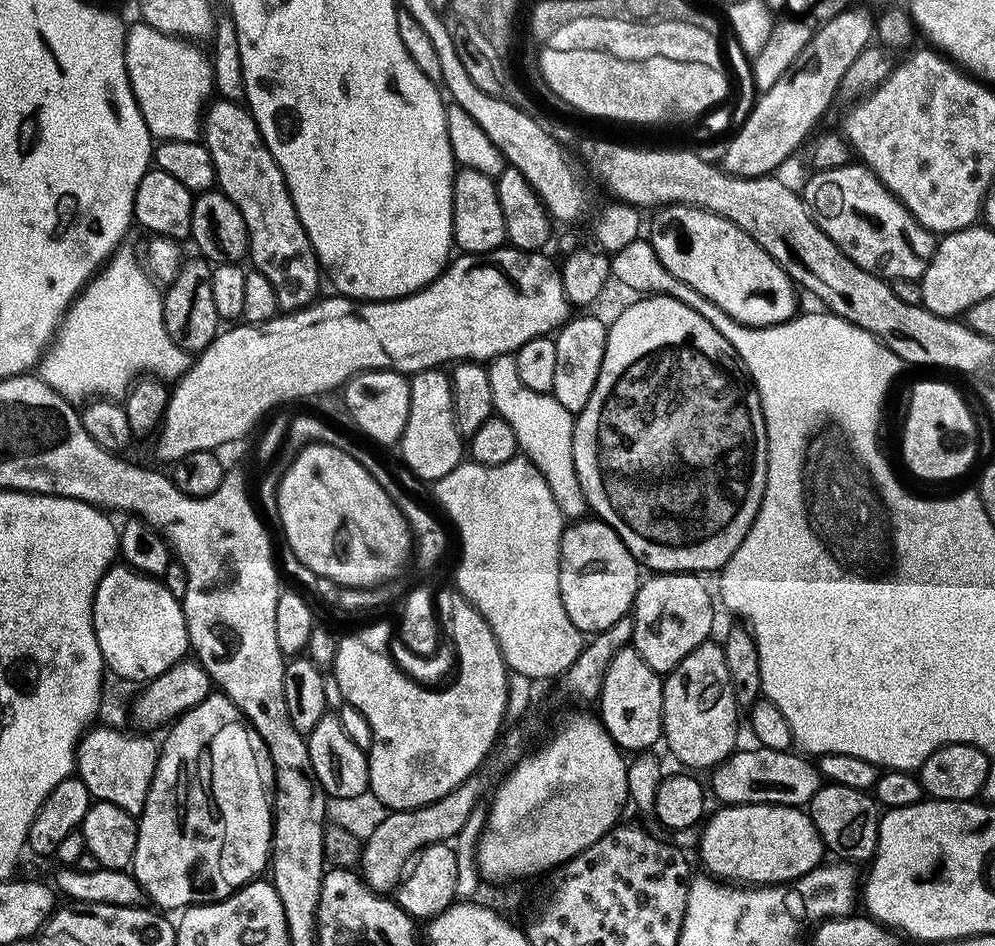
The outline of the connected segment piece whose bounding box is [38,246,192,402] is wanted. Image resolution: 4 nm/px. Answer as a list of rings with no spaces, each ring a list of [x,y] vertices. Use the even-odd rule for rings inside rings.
[[[122,246],[113,253],[103,269],[85,284],[79,296],[64,313],[56,335],[40,357],[38,375],[69,401],[87,401],[89,398],[120,398],[140,375],[149,374],[164,382],[174,382],[191,367],[191,353],[185,352],[168,341],[163,322],[163,295],[149,278],[129,246]]]

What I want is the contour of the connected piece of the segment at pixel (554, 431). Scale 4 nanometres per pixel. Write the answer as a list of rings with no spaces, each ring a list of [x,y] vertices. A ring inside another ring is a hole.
[[[500,356],[491,361],[487,372],[493,409],[510,425],[519,451],[544,475],[550,486],[550,494],[554,494],[554,502],[558,502],[565,518],[572,522],[581,519],[589,511],[589,506],[578,482],[578,474],[574,470],[573,413],[567,412],[552,395],[524,388],[521,379],[518,378],[516,363],[509,356]]]

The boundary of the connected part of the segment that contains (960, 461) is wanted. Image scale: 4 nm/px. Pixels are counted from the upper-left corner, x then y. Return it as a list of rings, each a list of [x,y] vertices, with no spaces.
[[[920,380],[913,386],[900,448],[909,470],[924,480],[952,480],[975,462],[976,420],[954,385],[940,380]]]

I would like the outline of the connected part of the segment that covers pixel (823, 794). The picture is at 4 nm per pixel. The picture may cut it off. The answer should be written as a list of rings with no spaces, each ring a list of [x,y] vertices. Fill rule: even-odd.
[[[824,782],[806,805],[806,811],[812,817],[825,849],[831,855],[832,852],[836,855],[833,857],[844,862],[857,862],[856,860],[868,862],[875,856],[880,837],[882,808],[877,804],[872,792],[863,792],[854,790],[850,786]]]

